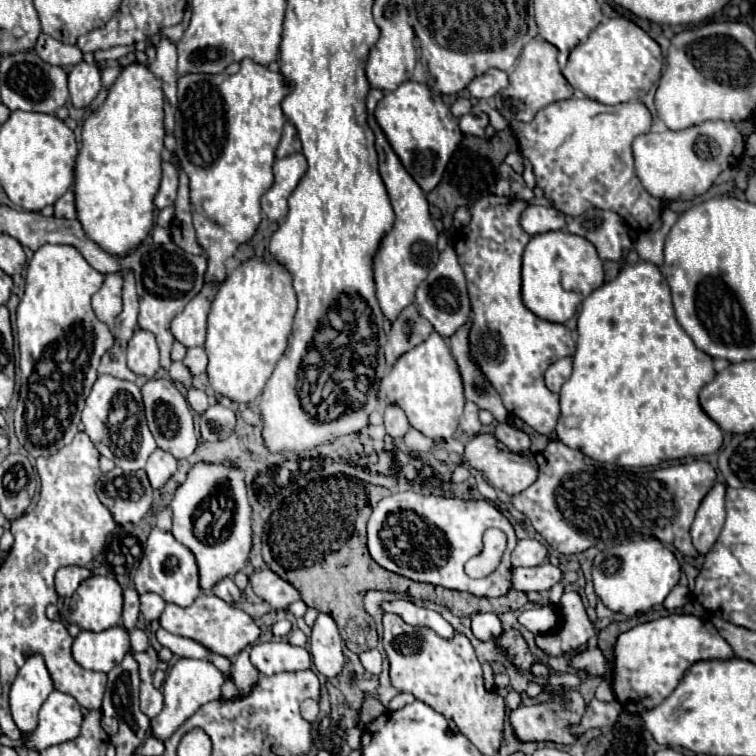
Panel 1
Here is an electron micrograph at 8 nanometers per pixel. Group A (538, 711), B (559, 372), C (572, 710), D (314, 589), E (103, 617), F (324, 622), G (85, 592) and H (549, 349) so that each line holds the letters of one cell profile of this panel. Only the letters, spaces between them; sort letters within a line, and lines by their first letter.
A C
B
D
E G
F
H

